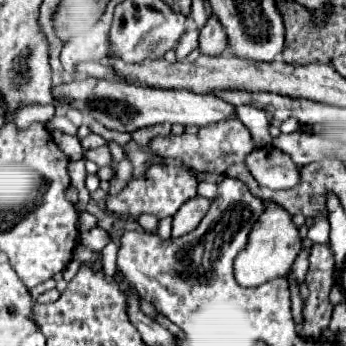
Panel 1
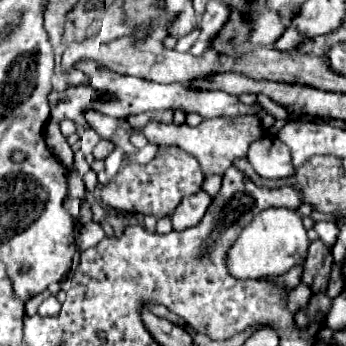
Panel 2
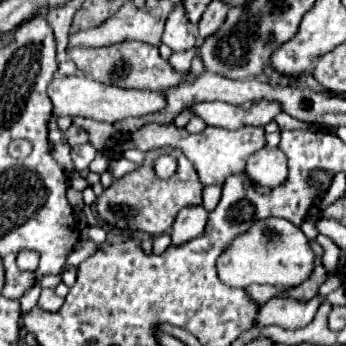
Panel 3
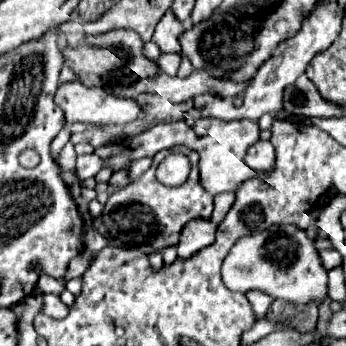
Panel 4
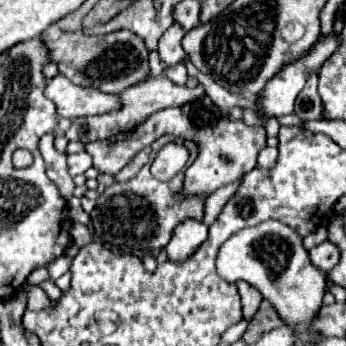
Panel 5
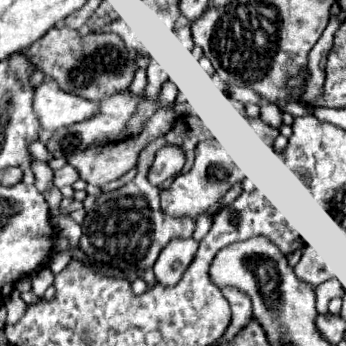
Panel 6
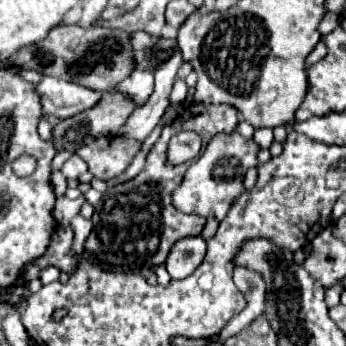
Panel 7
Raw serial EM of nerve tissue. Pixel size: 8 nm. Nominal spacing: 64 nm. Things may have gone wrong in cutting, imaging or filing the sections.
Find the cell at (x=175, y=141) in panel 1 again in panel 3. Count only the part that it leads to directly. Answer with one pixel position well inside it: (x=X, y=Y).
(x=217, y=153)

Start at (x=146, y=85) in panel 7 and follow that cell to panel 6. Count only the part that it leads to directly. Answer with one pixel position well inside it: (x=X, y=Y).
(x=140, y=82)

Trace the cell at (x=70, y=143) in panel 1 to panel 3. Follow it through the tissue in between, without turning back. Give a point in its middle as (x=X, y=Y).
(x=56, y=136)

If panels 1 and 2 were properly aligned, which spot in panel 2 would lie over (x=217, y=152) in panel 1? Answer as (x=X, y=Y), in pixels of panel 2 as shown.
(x=218, y=143)

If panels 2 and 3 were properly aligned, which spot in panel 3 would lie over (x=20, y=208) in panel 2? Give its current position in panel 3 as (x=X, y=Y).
(x=21, y=199)

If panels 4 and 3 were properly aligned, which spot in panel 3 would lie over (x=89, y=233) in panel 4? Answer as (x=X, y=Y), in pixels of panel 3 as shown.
(x=81, y=227)

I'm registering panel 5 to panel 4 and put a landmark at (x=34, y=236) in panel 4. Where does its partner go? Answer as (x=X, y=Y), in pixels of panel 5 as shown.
(x=26, y=230)

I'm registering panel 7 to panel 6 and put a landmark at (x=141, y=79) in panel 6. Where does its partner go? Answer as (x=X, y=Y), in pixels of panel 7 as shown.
(x=151, y=70)

